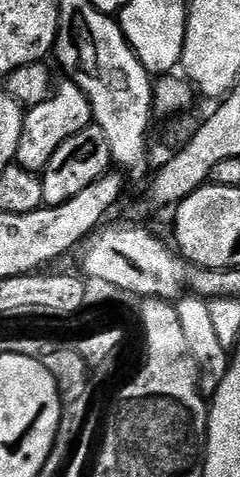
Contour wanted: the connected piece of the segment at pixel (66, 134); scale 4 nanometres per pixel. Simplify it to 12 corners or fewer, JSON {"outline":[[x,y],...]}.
{"outline":[[63,79],[22,118],[16,163],[43,173],[94,115]]}

